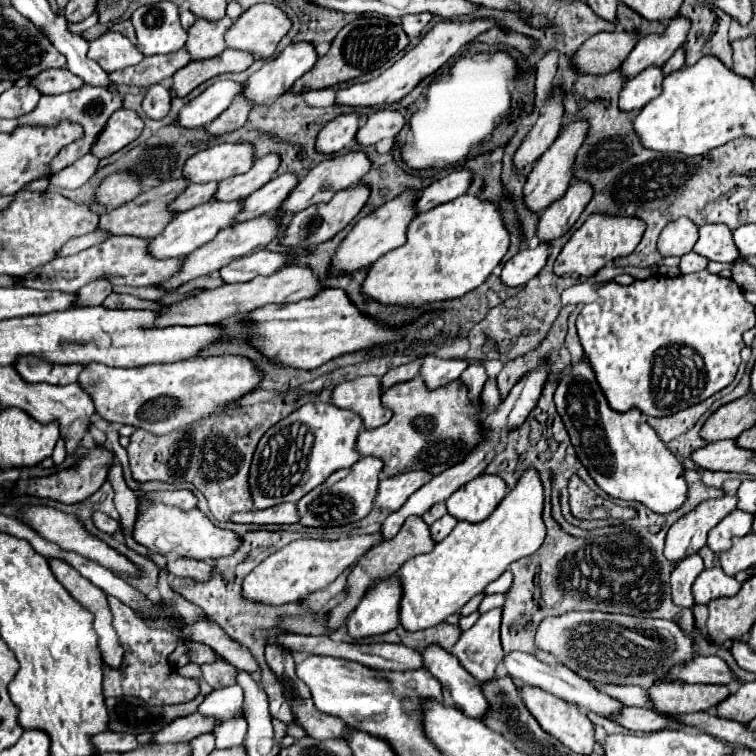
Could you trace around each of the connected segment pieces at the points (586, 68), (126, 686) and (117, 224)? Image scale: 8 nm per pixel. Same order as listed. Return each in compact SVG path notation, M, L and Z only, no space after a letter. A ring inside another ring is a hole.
M600 32L586 40L576 52L576 66L582 72L606 74L622 66L638 42L636 32Z
M108 596L108 606L112 610L112 626L118 634L120 646L124 648L124 660L120 668L110 668L104 664L104 680L102 680L102 690L104 698L110 696L138 696L150 706L170 706L170 704L184 704L192 700L198 694L198 680L182 678L178 672L172 670L168 662L168 654L178 646L164 628L150 628L128 608L126 604L120 604L114 596Z
M180 176L176 180L166 180L162 184L158 184L156 188L140 194L136 200L114 208L110 212L106 212L104 216L100 216L100 228L108 230L116 236L124 236L124 234L132 234L132 236L140 236L140 238L156 238L172 220L178 212L170 210L170 204L188 188L190 180L186 176Z

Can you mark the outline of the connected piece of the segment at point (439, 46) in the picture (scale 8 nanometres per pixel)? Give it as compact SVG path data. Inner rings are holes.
M476 18L476 20L468 20L468 22L436 22L414 48L408 48L406 54L394 62L386 72L382 72L378 78L368 80L368 82L358 82L352 86L346 86L338 92L336 102L338 104L346 104L346 106L380 106L380 104L394 104L400 98L404 98L420 80L424 80L426 76L434 74L442 64L446 64L466 42L474 40L478 34L494 28L498 22L496 20L488 20L488 18Z

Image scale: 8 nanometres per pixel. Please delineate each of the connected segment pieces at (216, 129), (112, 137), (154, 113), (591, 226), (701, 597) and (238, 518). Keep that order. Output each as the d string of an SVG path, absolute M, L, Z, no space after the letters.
M236 98L230 108L226 108L210 126L208 126L208 132L210 134L224 134L224 132L230 132L230 130L236 130L240 128L246 118L248 118L248 112L250 112L252 104L244 104L244 98Z
M120 108L110 116L104 130L96 138L96 142L90 146L90 154L100 160L108 158L118 150L122 150L124 146L128 146L130 142L134 142L140 136L142 128L144 124L136 112Z
M156 84L156 86L150 86L146 90L146 96L144 96L144 102L142 102L142 110L146 112L148 118L152 120L160 120L168 114L170 110L170 90L164 88L162 84Z
M602 212L590 214L588 220L572 234L572 238L566 242L566 246L558 254L558 258L554 262L554 272L558 276L562 276L562 274L592 276L608 260L614 260L618 256L628 256L642 240L644 230L646 230L646 222L636 216L614 216L614 214L608 216Z
M714 566L714 568L708 568L704 570L694 586L692 586L692 594L694 594L694 600L698 604L708 604L710 600L714 598L722 598L722 596L736 596L738 590L740 590L740 582L728 574L724 574L724 570L720 566Z
M278 504L276 508L266 510L236 512L230 516L230 520L240 524L294 524L300 518L296 512L296 504Z

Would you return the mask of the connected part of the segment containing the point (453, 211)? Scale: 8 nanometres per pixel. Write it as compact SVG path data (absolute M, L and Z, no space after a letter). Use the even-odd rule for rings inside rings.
M462 194L418 214L408 228L406 244L372 264L362 292L386 306L422 306L424 302L460 298L478 288L492 274L508 248L510 232L504 228L502 212L496 202Z

